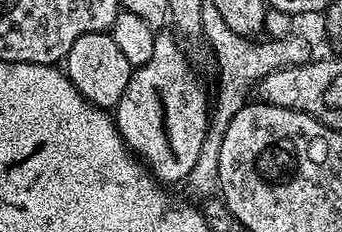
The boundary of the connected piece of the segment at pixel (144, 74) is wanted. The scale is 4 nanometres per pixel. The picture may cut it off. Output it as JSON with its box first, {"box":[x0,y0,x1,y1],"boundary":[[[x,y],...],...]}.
{"box":[114,34,210,184],"boundary":[[[156,34],[154,40],[154,56],[146,60],[146,64],[135,67],[130,76],[130,84],[126,84],[126,92],[122,92],[122,100],[114,107],[114,121],[118,132],[124,138],[124,145],[152,171],[153,178],[161,184],[168,182],[183,183],[187,179],[190,168],[198,161],[198,152],[202,152],[202,144],[206,140],[210,113],[210,94],[192,75],[180,46],[168,34]]]}

